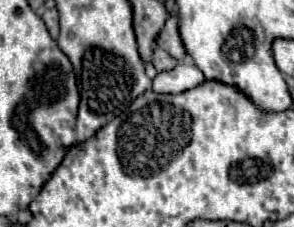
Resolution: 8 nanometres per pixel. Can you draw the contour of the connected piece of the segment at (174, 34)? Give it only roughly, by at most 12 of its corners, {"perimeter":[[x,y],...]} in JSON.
{"perimeter":[[171,16],[157,38],[157,46],[175,60],[185,58],[179,22]]}

